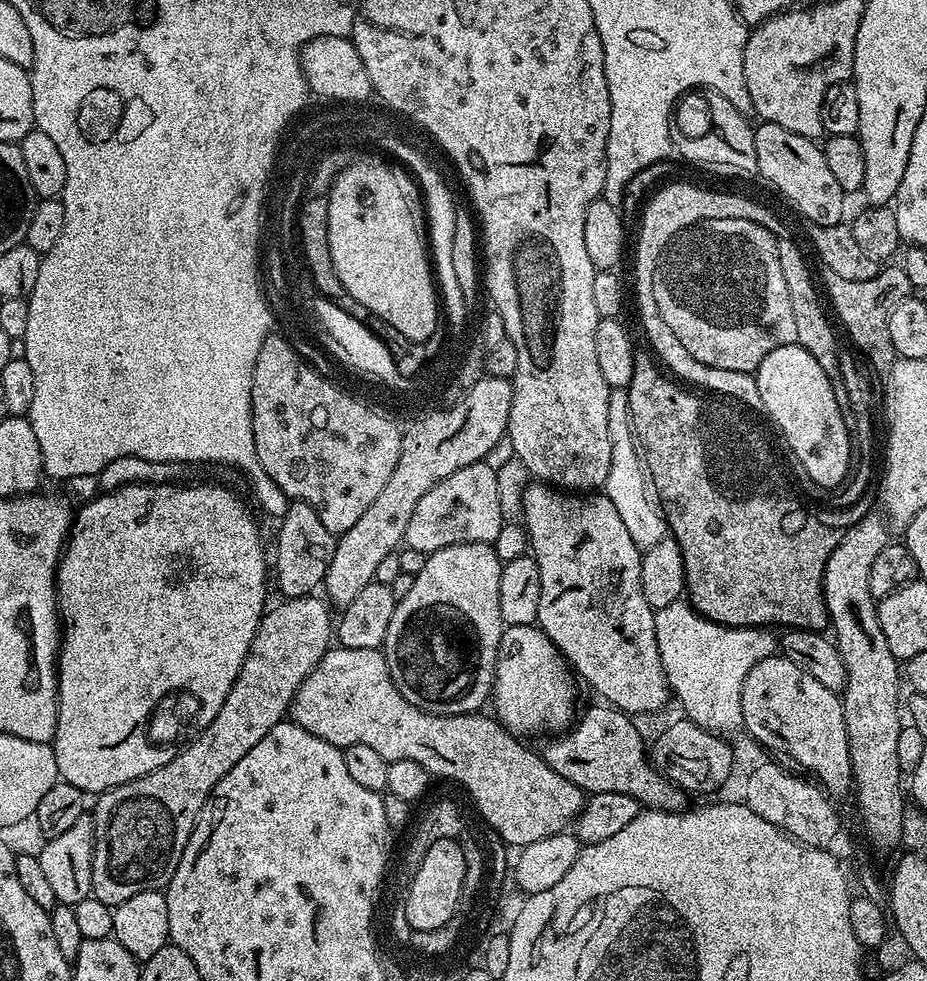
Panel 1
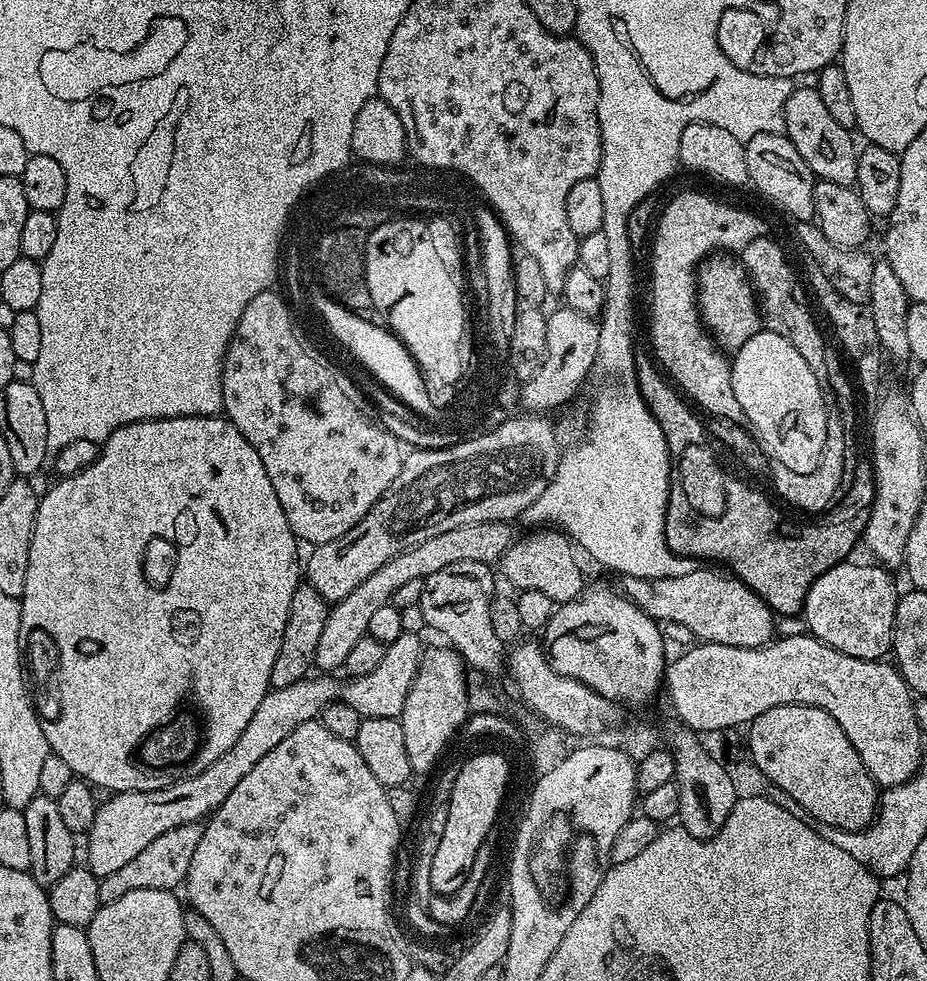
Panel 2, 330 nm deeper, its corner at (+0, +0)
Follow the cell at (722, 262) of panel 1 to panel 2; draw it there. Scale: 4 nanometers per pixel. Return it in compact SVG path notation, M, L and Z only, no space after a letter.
M715 252L707 256L697 269L696 307L700 310L700 321L705 326L709 336L716 342L716 347L728 354L735 354L754 334L762 330L762 317L758 307L756 289L752 286L752 279L739 259L728 252Z

